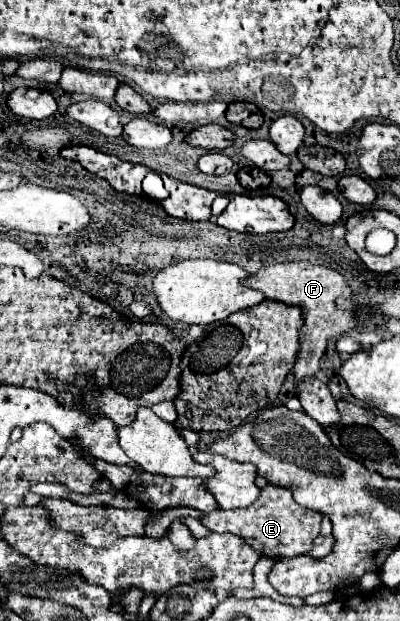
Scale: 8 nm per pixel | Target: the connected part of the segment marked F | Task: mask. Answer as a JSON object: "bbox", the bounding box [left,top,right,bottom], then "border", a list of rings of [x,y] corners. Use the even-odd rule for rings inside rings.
{"bbox":[243,261,355,379],"border":[[[291,261],[291,263],[275,263],[261,267],[257,273],[243,279],[243,285],[257,289],[265,295],[265,299],[283,301],[287,305],[297,305],[303,311],[303,327],[299,331],[299,355],[293,367],[295,379],[313,377],[319,371],[321,355],[327,347],[327,341],[331,337],[339,337],[341,333],[347,333],[355,327],[355,313],[349,311],[337,311],[335,299],[337,297],[351,297],[351,287],[345,283],[343,275],[335,269],[311,265],[307,261]]]}

